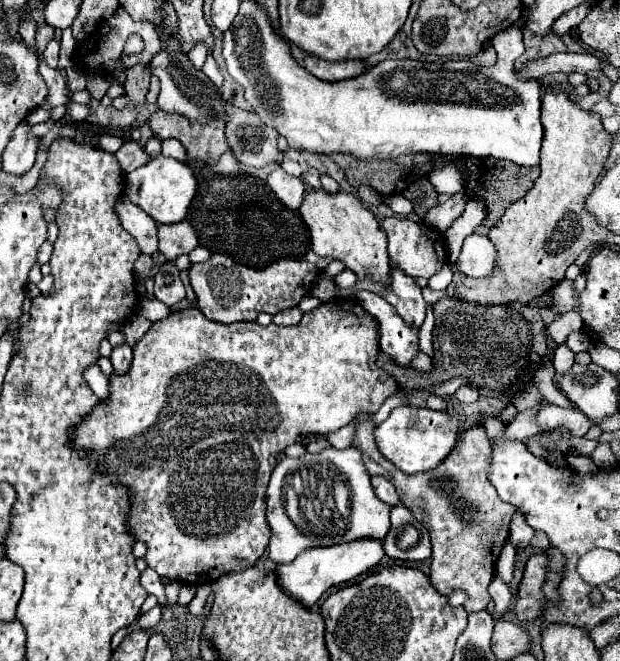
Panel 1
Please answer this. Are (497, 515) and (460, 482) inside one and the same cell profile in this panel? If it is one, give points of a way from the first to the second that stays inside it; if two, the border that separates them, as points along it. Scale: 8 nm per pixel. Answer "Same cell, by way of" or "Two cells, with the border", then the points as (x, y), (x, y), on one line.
Same cell, by way of (478, 517)

